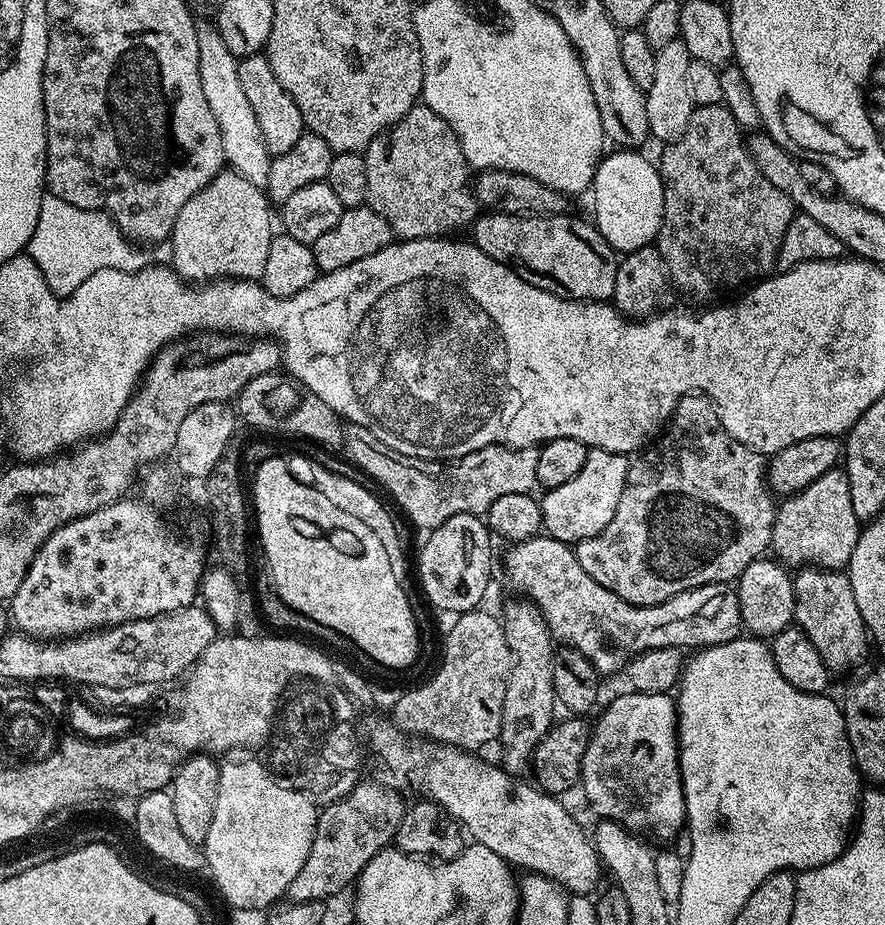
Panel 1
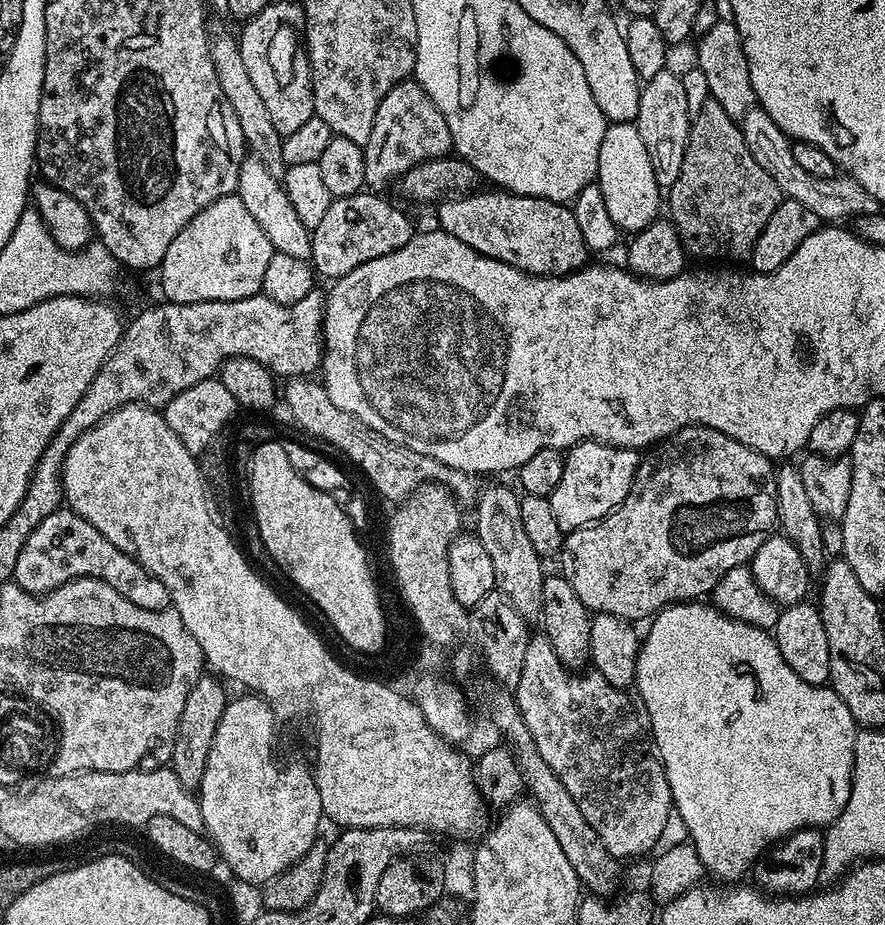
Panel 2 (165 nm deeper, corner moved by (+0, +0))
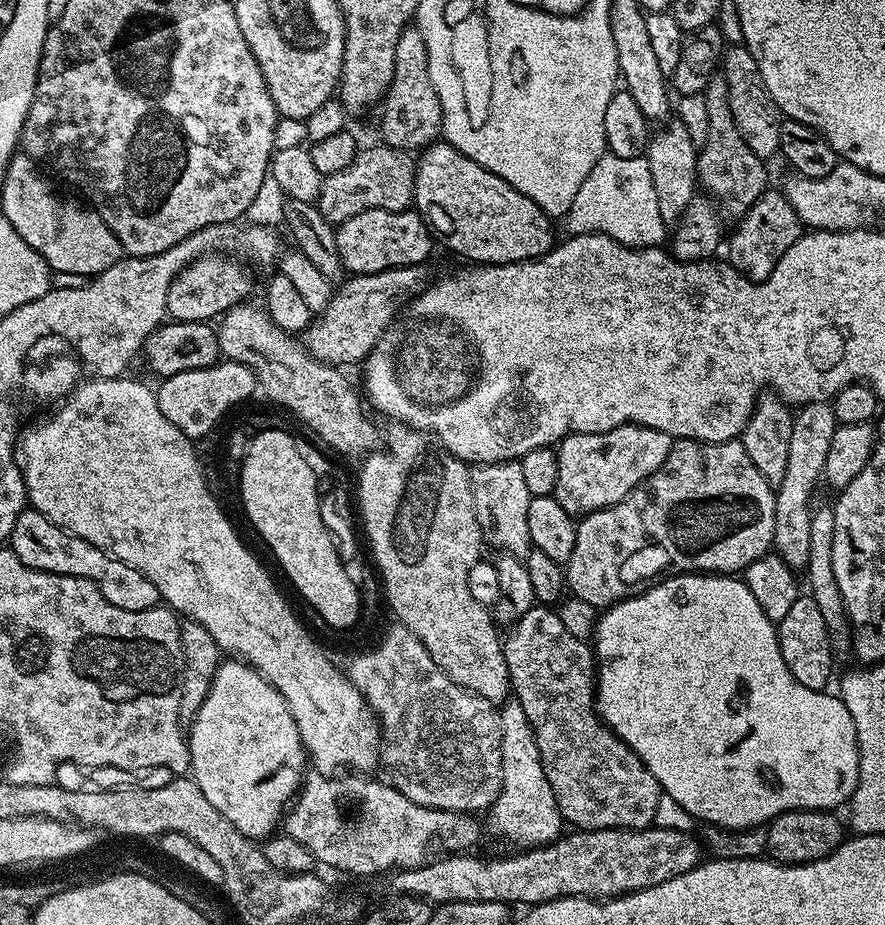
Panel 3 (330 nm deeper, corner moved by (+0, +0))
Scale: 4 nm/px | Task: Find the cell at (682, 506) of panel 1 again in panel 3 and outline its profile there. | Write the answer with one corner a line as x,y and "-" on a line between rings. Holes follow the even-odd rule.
677,439
666,462
654,475
643,480
622,502
583,517
577,523
574,550
566,565
566,588
571,595
590,602
598,610
628,600
670,576
689,572
740,574
758,558
769,555
774,538
773,485
758,474
739,439
721,444

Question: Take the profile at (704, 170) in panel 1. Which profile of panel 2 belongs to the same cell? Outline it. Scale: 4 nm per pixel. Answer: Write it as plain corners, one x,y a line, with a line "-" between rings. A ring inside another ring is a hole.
708,99
702,105
702,110
698,110
698,114
692,117
686,154
682,154
682,170
678,170
674,186
666,192
666,212
668,210
672,225
678,230
685,253
689,257
701,256
704,260
740,260
743,256
744,259
751,257
754,242
758,242
758,234
762,234
762,226
766,226
770,214
778,210
781,199
778,183
754,162
741,125
732,120
716,100

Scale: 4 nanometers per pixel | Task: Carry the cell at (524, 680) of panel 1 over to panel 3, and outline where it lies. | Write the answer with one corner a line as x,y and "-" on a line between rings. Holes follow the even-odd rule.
503,460
497,464
478,464
471,469
472,493
474,494
474,514
478,518
480,535
488,540
500,552
513,552
515,556
524,558
532,551
530,525
526,523
526,513
530,510
532,495
526,490
526,478
522,474
519,460

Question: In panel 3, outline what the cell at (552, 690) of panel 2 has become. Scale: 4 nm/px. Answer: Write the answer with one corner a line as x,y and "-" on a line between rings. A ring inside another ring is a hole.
548,606
532,607
507,632
502,643
508,682
515,700
522,710
526,710
526,718
532,724
538,754
542,758
546,778
550,778
550,790
554,790
560,815
576,830
653,827
655,811
662,795
660,784
654,774
646,770
638,754
608,729
596,711
596,658
589,641
574,638
574,634
562,626
559,611

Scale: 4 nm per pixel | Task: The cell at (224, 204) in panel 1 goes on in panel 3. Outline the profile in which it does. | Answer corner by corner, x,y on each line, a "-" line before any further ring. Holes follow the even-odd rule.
209,254
198,257
187,268
182,269
168,291
167,315
172,320
212,322
229,312
235,304
245,303
249,299
248,272
232,260
235,259
224,254

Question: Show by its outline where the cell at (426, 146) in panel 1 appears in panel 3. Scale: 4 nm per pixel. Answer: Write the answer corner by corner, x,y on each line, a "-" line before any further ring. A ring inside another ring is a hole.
409,26
402,30
398,46
394,50
394,78
388,87
388,95
382,101
384,118
380,122
383,143
389,148
423,150
441,139
444,126
444,111
430,82
430,66
426,54
426,42
420,29

